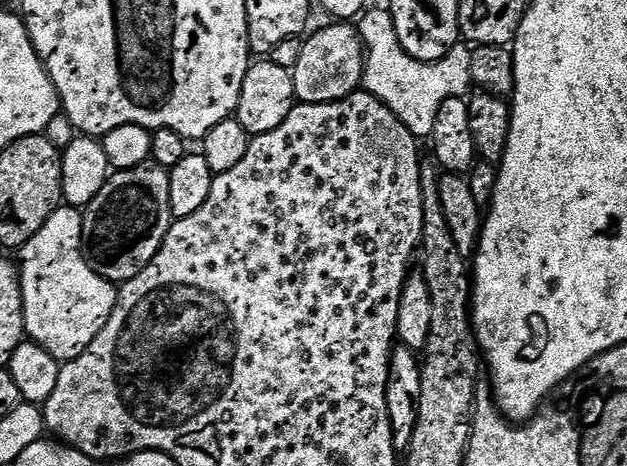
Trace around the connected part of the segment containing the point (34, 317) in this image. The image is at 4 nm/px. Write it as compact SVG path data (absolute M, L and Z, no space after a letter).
M57 205L46 224L18 250L25 335L61 364L73 362L95 340L116 306L117 287L98 276L84 258L83 223L77 207Z

